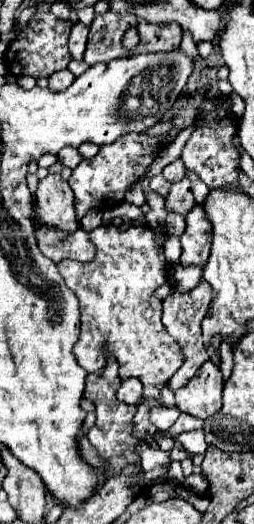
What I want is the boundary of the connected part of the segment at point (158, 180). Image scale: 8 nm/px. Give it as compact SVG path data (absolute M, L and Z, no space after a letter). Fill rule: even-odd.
M161 174L159 176L155 176L155 178L151 178L151 182L149 182L149 186L151 186L151 190L153 192L157 192L157 194L161 194L163 198L169 194L169 188L171 188L171 182L167 182Z

